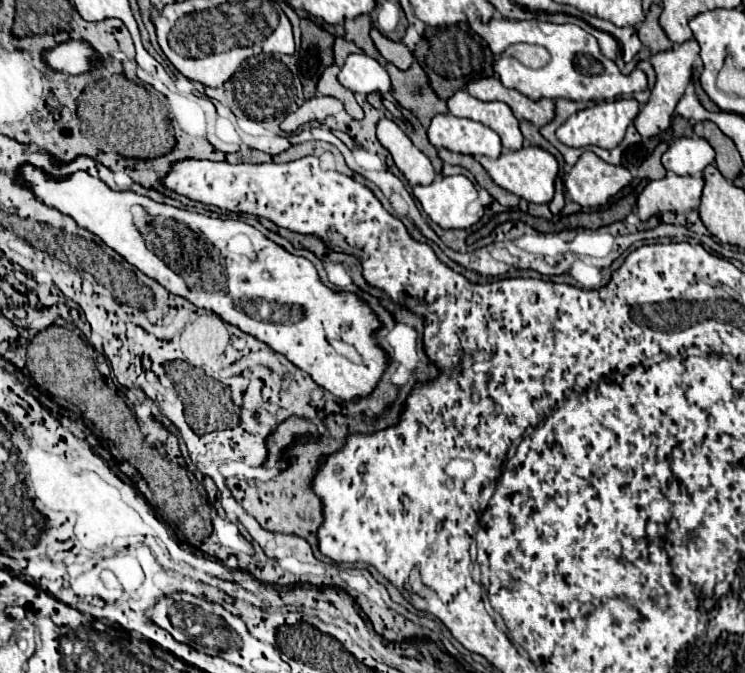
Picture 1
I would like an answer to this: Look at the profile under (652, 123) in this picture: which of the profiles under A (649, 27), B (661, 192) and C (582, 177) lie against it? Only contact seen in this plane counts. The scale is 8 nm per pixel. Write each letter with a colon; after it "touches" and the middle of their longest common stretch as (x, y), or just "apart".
A: touches (661, 50)
B: apart
C: apart

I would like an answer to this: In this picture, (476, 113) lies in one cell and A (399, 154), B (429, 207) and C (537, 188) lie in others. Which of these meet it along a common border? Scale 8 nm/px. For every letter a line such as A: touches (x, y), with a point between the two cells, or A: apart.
A: apart
B: apart
C: touches (514, 149)

